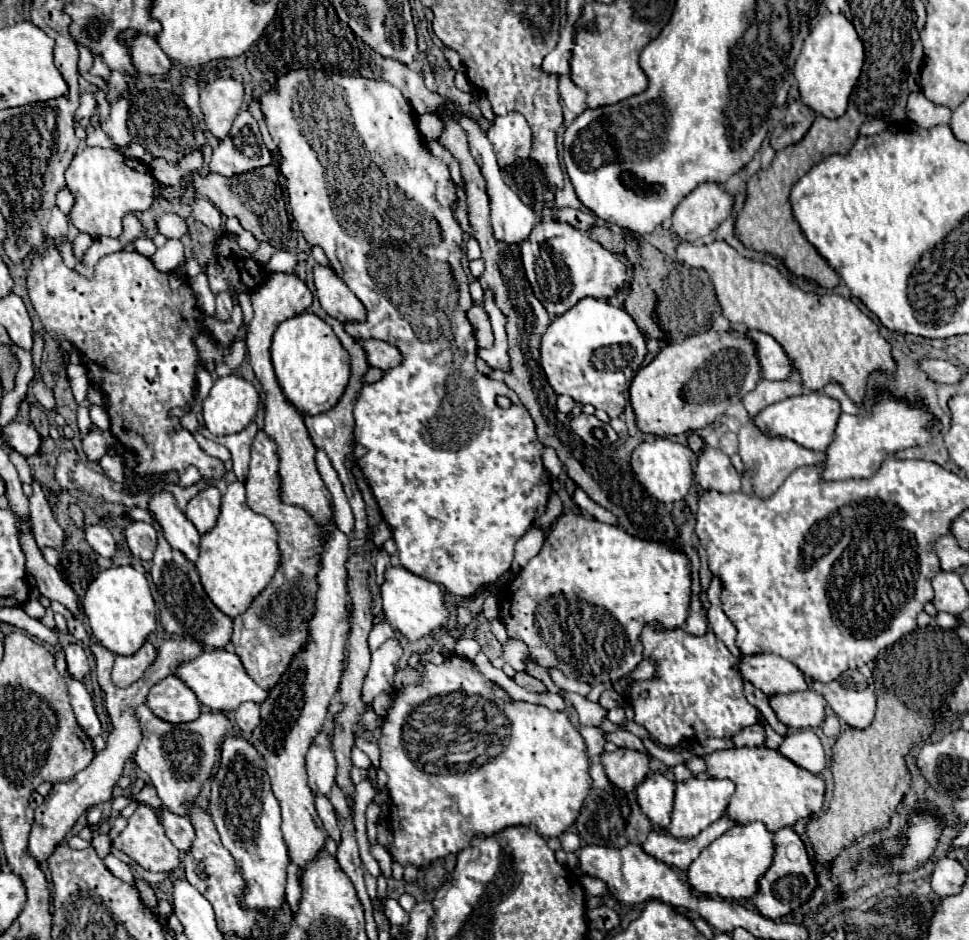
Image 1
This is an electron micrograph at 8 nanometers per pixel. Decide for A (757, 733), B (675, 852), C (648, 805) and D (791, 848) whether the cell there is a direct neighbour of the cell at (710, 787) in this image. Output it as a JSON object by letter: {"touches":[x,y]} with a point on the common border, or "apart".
{"A":"apart","B":{"touches":[686,838]},"C":{"touches":[671,811]},"D":"apart"}

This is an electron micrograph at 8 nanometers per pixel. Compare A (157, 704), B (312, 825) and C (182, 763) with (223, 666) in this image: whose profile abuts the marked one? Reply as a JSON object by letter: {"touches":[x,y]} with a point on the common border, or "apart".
{"A":{"touches":[189,687]},"B":{"touches":[267,697]},"C":{"touches":[220,711]}}

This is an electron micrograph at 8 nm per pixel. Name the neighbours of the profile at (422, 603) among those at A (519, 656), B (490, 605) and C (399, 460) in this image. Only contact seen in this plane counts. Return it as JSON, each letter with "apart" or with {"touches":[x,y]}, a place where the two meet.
{"A":"apart","B":"apart","C":{"touches":[419,575]}}

